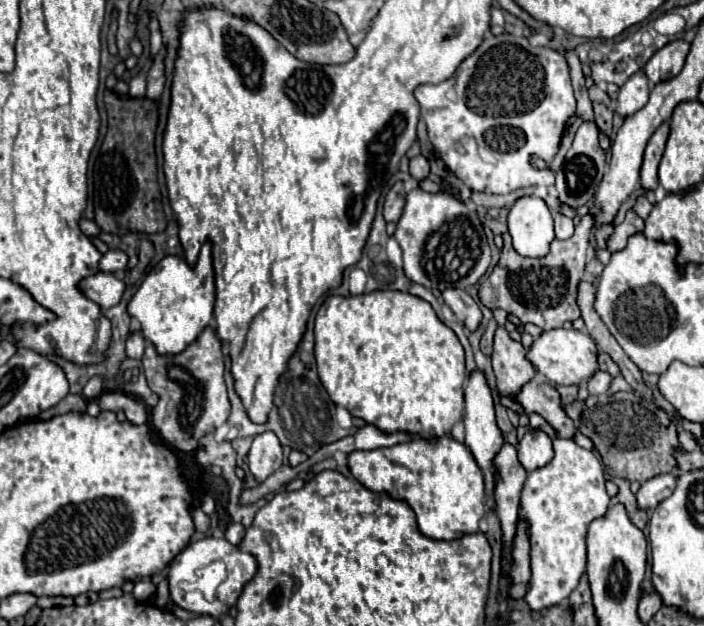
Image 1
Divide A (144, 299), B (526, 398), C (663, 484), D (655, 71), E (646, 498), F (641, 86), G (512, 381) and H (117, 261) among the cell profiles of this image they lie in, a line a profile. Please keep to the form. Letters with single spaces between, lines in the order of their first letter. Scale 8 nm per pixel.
A
B
C E
D
F
G
H

